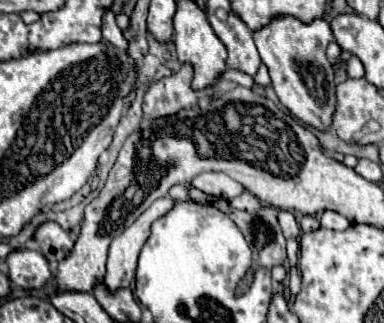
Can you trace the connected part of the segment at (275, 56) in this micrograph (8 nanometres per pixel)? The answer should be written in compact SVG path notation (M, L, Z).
M273 16L265 28L259 28L251 36L263 64L269 68L269 76L281 104L287 106L289 112L301 122L319 130L329 128L331 116L335 112L333 68L325 56L325 48L333 38L329 22L317 18L305 24L295 16Z

